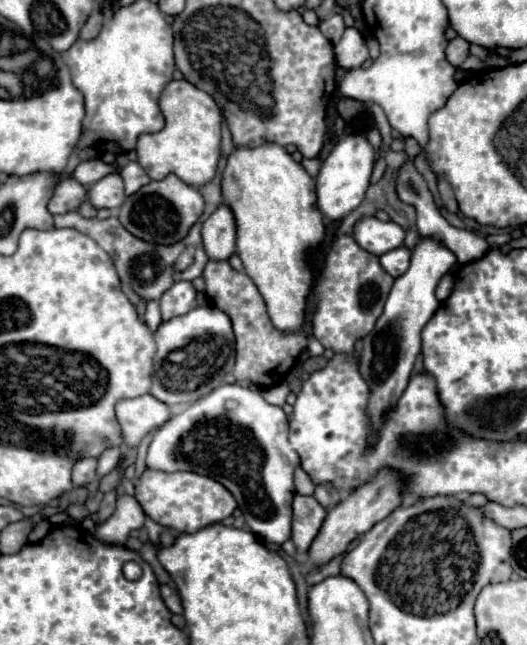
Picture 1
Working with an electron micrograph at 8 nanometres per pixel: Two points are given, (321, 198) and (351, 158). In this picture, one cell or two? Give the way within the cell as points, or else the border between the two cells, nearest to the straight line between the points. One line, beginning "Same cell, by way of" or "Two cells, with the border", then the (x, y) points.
Same cell, by way of (346, 164)

